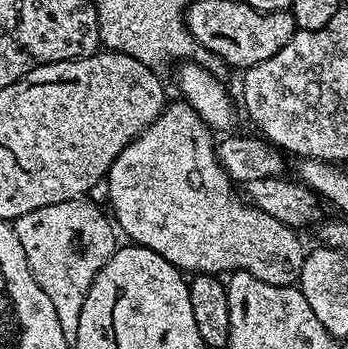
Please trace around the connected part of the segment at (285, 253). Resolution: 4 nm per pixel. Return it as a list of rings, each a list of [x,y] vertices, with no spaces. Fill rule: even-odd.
[[[175,99],[172,105],[170,102],[152,125],[127,144],[125,151],[113,159],[105,178],[106,185],[107,197],[111,200],[110,212],[122,236],[127,236],[128,242],[144,245],[161,255],[176,269],[191,275],[230,275],[242,271],[274,285],[298,282],[305,256],[305,246],[299,242],[300,234],[281,223],[281,219],[273,219],[273,215],[265,215],[265,211],[248,204],[240,190],[238,193],[231,189],[235,188],[231,176],[219,162],[216,134],[186,101]]]

